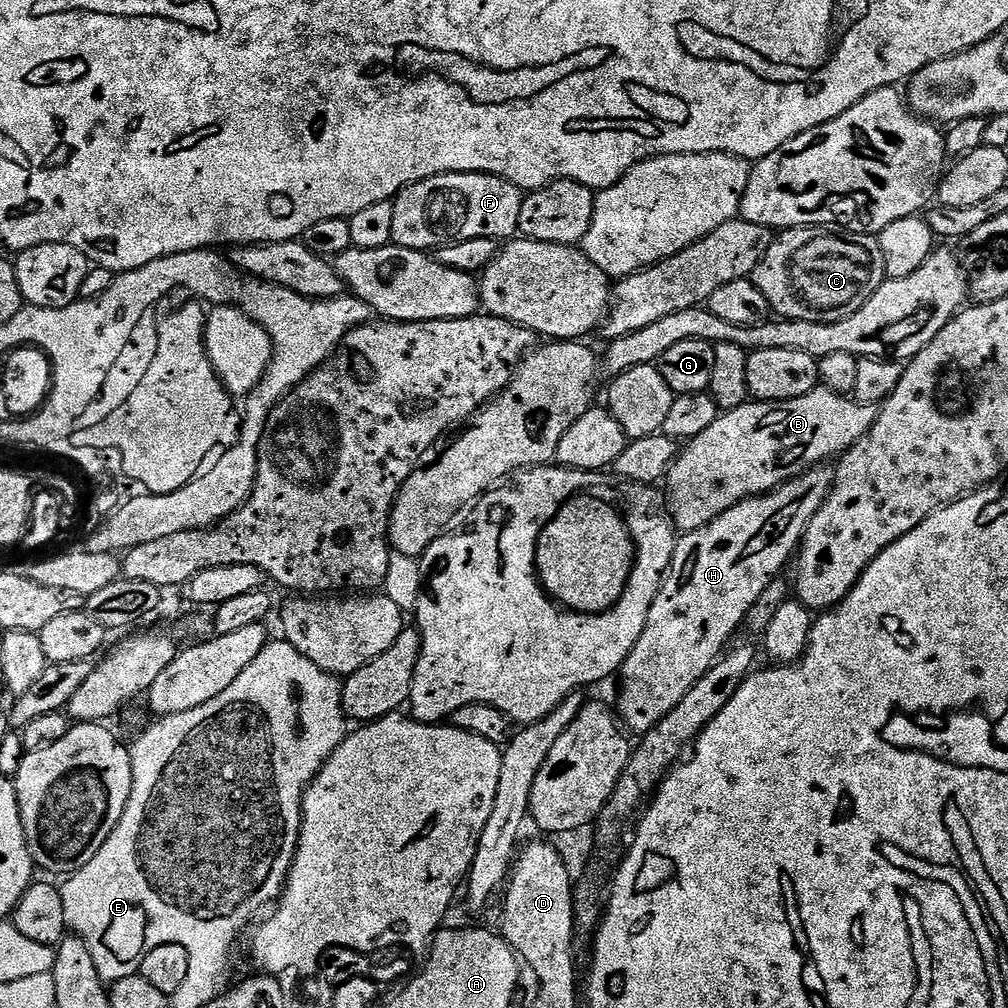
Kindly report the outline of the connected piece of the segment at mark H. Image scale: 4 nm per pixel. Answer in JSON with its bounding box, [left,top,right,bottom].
[615,466,834,734]

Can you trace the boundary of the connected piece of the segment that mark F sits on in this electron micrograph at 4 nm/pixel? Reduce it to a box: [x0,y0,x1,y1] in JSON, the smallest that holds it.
[392,172,523,250]

